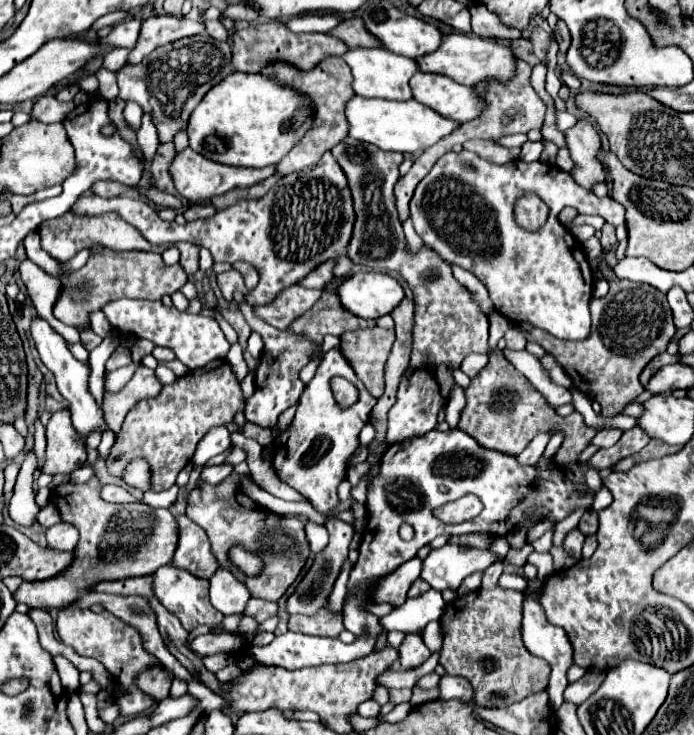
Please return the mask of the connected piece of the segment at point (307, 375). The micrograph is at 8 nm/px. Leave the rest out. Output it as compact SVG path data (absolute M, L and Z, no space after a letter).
M321 353L316 359L311 360L305 367L303 367L299 372L299 378L305 383L308 384L312 377L316 373L316 369L322 360L323 354Z

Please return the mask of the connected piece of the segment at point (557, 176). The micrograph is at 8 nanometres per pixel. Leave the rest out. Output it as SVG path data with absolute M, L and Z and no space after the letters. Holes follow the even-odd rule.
M466 149L460 153L450 151L442 155L438 163L432 167L432 171L418 183L414 197L410 201L414 229L422 237L422 241L428 247L436 249L448 263L474 273L488 289L494 309L498 313L502 313L506 319L510 319L516 325L528 321L532 327L544 329L556 337L580 341L588 335L588 329L590 329L588 303L593 297L594 277L578 241L558 221L558 213L564 207L574 207L583 215L601 216L615 227L624 223L624 207L620 203L616 203L612 197L600 199L592 191L582 189L580 185L576 185L570 173L560 171L554 165L546 165L540 161L524 163L520 159L514 163L496 165ZM466 161L472 161L472 167L468 167ZM526 191L534 191L550 207L548 221L540 231L526 231L518 227L514 221L514 213L512 213L514 201Z

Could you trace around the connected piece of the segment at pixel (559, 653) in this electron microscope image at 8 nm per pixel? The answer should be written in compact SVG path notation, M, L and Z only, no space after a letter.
M524 599L524 619L522 619L522 641L524 641L524 647L534 655L534 657L540 657L544 659L548 665L550 665L550 681L548 681L548 695L552 699L552 709L558 709L562 705L562 693L568 685L566 681L566 671L568 667L572 665L572 645L566 637L566 633L560 629L560 627L554 627L546 621L544 617L544 611L540 609L540 603L534 601L534 599Z

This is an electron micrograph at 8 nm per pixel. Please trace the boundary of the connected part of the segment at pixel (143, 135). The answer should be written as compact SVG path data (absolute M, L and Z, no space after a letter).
M146 113L142 117L142 127L140 127L140 131L136 135L138 135L138 147L144 153L146 163L150 163L152 161L152 153L156 153L160 143L158 143L158 137L156 137L156 127L152 125L152 119Z

